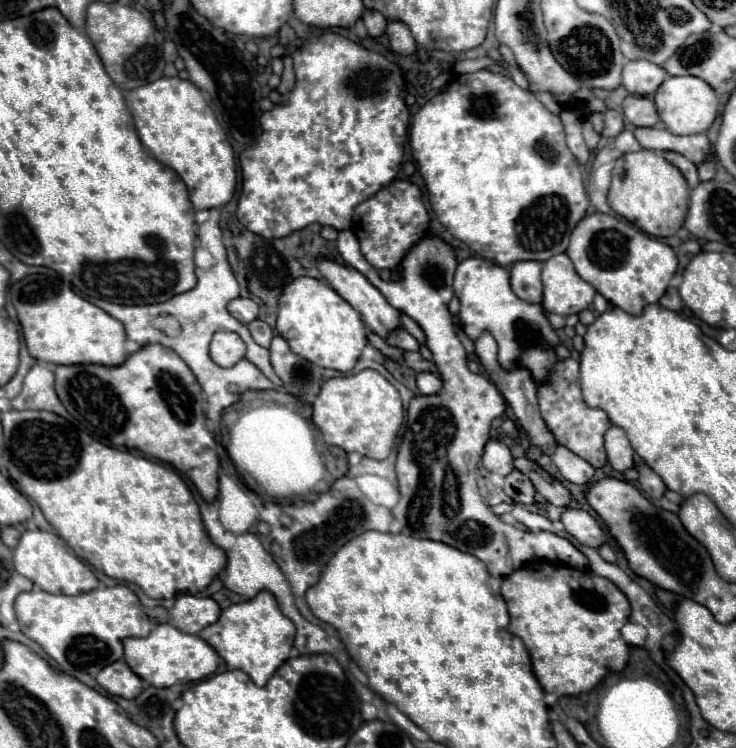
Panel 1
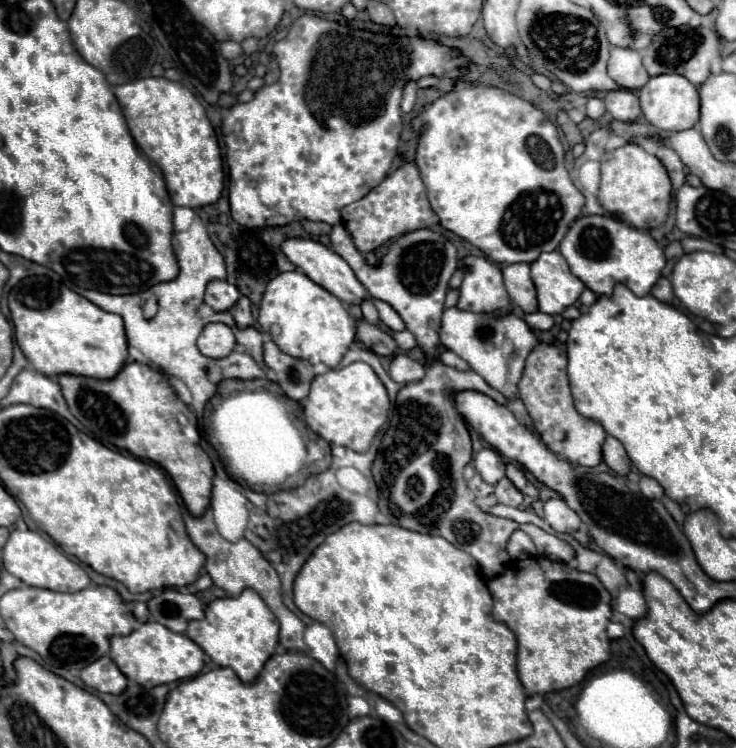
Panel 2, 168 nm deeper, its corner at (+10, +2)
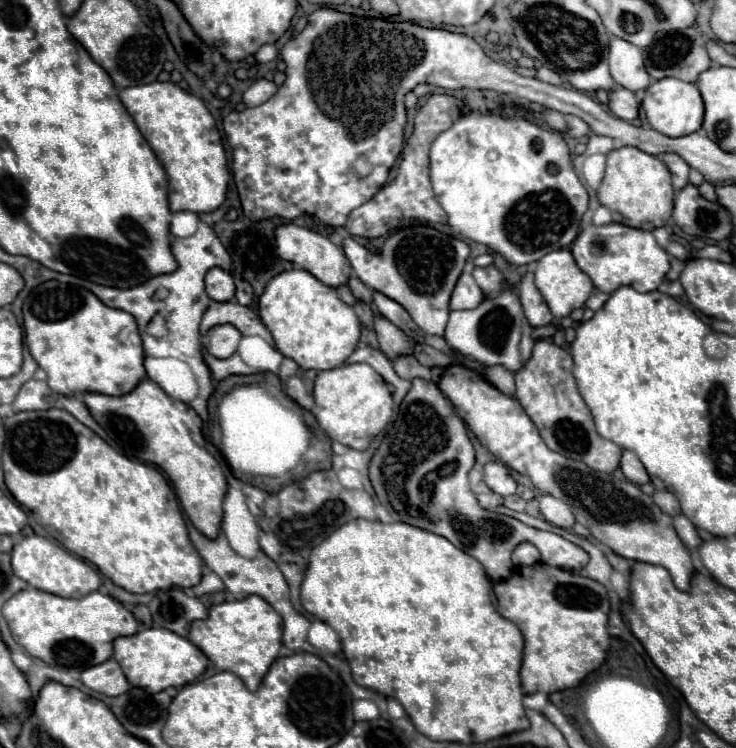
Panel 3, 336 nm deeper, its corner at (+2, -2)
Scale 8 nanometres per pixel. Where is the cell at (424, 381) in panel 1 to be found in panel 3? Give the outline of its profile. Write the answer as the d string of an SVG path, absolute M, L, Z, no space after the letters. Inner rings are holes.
M399 356L393 366L395 366L395 372L405 380L413 380L417 376L425 378L425 380L431 380L431 368L421 366L415 356Z

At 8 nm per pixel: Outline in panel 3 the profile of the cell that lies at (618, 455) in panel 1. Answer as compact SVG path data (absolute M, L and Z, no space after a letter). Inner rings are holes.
M629 450L623 452L623 458L621 458L621 470L623 470L625 478L627 478L629 482L637 484L637 486L643 486L643 484L649 482L649 474L647 474L645 466L643 466L641 460L639 460L633 452L629 452Z

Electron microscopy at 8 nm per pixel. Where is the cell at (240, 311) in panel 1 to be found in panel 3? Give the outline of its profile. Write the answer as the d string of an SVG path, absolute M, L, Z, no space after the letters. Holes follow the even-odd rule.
M211 268L205 276L205 290L213 300L225 302L235 298L235 284L229 272L221 268Z

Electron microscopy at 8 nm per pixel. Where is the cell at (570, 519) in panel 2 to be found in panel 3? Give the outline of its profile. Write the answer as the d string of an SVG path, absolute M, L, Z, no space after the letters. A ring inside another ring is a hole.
M541 494L541 498L537 500L539 500L539 510L549 524L559 526L559 528L571 528L575 524L575 516L563 500L557 500L547 494Z

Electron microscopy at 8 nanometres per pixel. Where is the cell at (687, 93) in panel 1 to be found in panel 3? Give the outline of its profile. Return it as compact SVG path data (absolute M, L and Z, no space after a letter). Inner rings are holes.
M665 78L653 82L641 100L641 106L647 114L647 122L653 130L665 134L665 136L687 136L701 128L703 120L703 100L699 94L699 88L695 84L677 80L677 78Z

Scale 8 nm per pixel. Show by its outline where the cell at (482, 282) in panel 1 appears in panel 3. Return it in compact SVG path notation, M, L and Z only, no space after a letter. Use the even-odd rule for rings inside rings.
M495 266L489 268L473 268L473 276L477 280L477 284L481 286L481 290L493 298L499 294L499 290L503 288L503 276Z

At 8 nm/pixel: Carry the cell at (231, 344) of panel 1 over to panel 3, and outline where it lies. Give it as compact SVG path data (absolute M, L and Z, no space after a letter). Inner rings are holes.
M221 324L221 326L213 326L207 332L207 350L211 356L215 358L229 358L241 340L241 332L237 328L233 328L231 324Z

